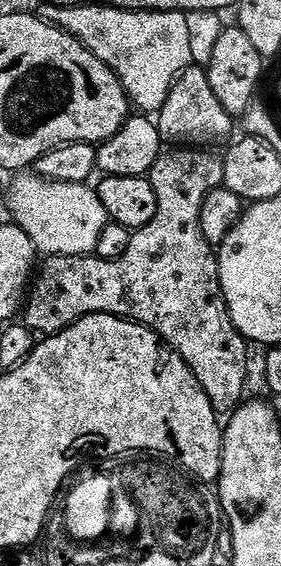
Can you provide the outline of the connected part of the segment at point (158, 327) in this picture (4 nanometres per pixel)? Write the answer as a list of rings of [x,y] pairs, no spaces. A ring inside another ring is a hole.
[[[180,146],[168,151],[161,154],[158,162],[154,162],[150,173],[154,194],[158,198],[158,214],[154,214],[146,226],[131,233],[126,252],[116,260],[104,260],[95,254],[47,257],[39,265],[34,283],[27,293],[22,322],[33,334],[44,338],[55,336],[84,316],[94,314],[123,316],[135,324],[144,324],[158,333],[161,340],[183,358],[186,366],[190,366],[194,378],[198,378],[202,390],[206,390],[217,413],[231,414],[240,407],[246,396],[244,387],[248,384],[250,344],[230,318],[228,303],[224,301],[220,285],[218,252],[210,242],[206,242],[206,234],[202,234],[202,206],[206,197],[223,185],[224,162],[219,155],[212,153],[215,151],[201,150],[196,146]]]

